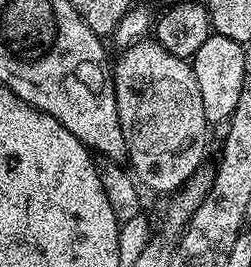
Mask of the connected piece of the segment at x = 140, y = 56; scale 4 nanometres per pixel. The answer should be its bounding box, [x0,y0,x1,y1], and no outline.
[110,40,210,192]

